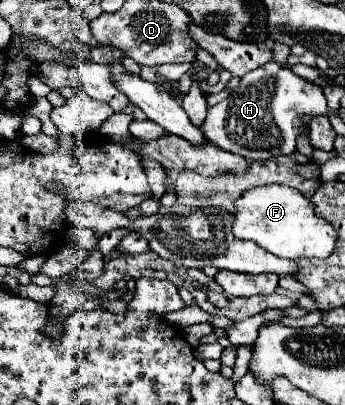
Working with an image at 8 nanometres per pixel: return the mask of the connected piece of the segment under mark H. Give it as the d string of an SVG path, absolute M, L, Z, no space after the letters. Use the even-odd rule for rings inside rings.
M270 61L244 75L240 85L224 101L210 107L204 127L200 129L204 131L204 139L212 145L250 161L264 161L292 155L296 151L296 139L302 133L304 115L326 115L322 87Z

